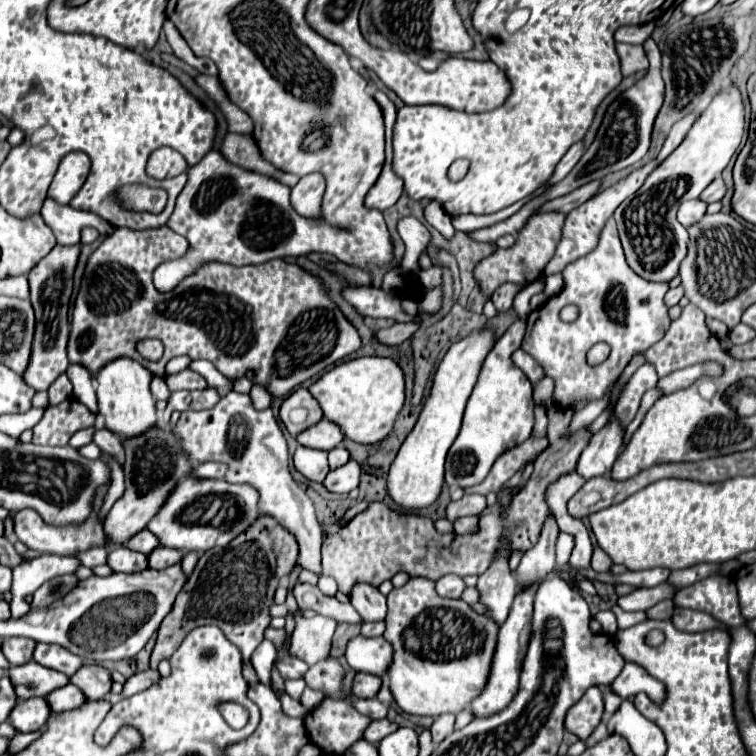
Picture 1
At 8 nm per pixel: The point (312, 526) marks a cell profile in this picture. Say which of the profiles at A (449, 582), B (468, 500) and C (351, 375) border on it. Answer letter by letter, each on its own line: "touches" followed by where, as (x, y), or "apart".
A: apart
B: apart
C: apart

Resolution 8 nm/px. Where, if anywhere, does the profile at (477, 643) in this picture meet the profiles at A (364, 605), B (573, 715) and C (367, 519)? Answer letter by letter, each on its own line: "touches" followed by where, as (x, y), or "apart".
A: touches (387, 608)
B: apart
C: touches (423, 577)

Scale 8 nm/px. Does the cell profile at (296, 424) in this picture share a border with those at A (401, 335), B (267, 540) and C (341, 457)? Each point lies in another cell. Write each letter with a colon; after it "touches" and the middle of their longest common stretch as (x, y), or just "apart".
A: apart
B: apart
C: apart

